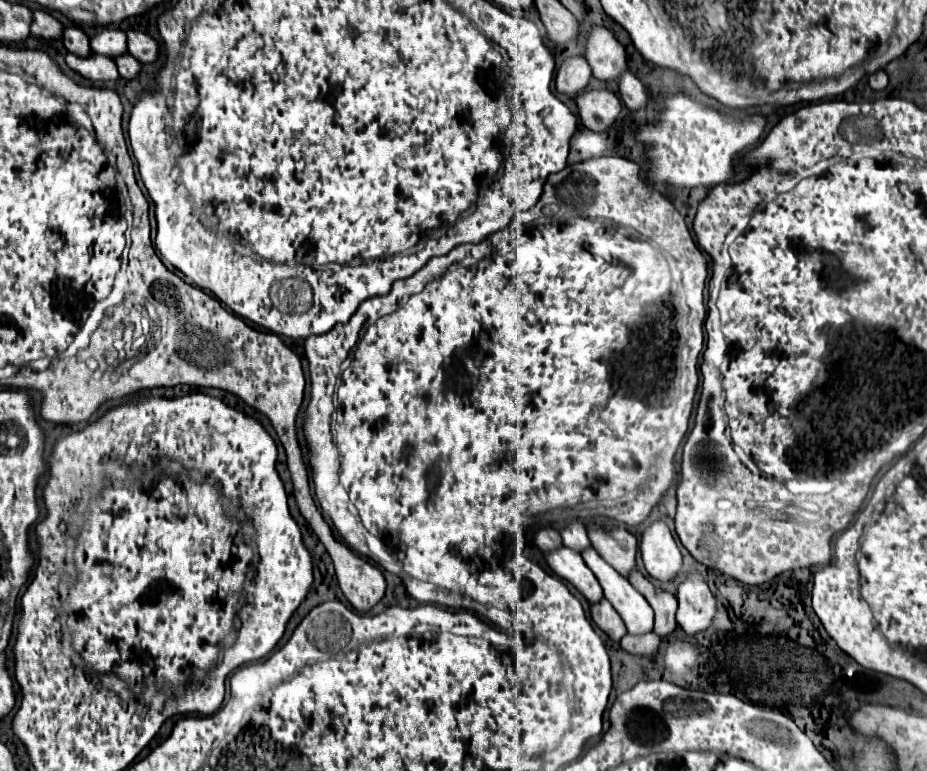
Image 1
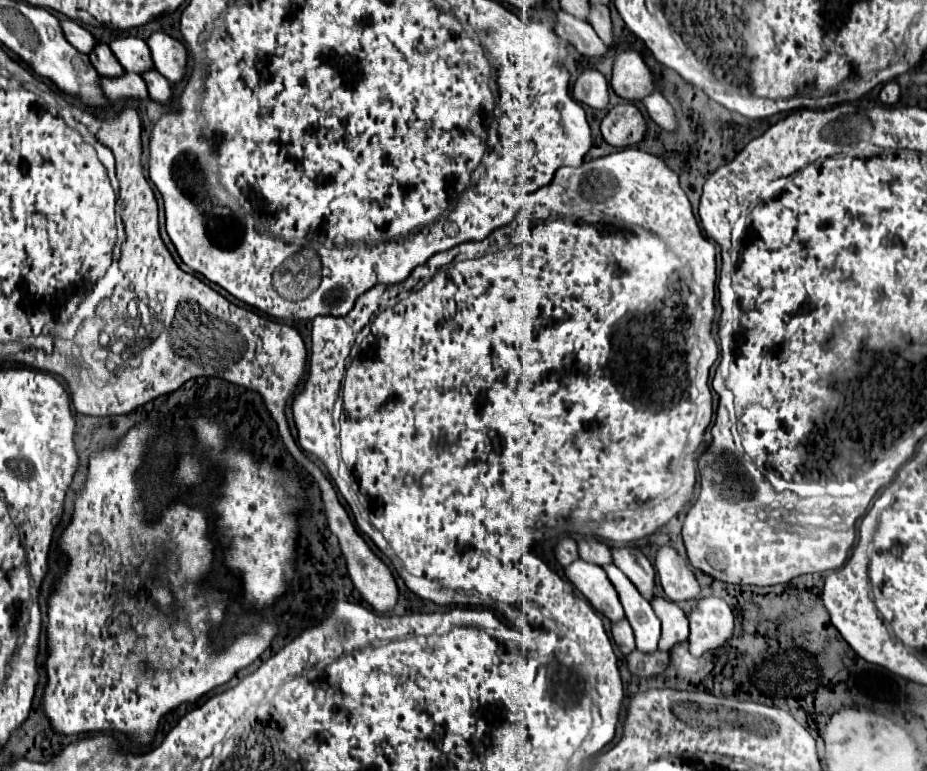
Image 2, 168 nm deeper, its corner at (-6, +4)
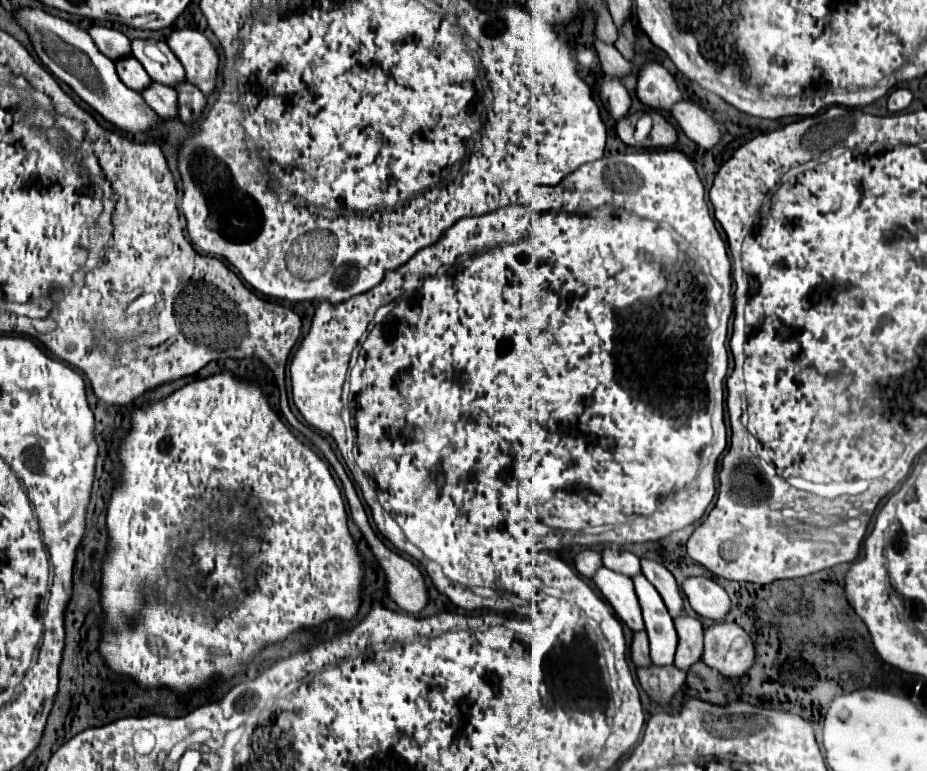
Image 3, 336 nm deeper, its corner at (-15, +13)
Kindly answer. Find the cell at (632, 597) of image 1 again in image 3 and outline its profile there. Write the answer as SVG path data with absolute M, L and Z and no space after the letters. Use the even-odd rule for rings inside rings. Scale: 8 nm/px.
M643 574L633 576L635 592L641 604L645 630L649 634L651 644L651 660L653 664L667 666L673 662L675 648L677 648L677 632L673 620L659 596L659 592L645 580Z

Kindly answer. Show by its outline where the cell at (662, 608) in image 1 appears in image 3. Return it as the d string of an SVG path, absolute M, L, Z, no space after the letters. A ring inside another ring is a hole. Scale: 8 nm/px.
M681 614L675 620L675 630L679 634L679 646L675 652L675 666L681 670L689 670L703 654L703 626L699 618L691 618L689 614Z

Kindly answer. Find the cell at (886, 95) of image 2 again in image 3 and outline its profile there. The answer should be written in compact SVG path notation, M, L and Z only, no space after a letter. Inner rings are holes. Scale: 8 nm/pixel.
M895 88L889 98L887 98L887 108L889 112L899 112L905 110L911 104L911 90L909 88Z

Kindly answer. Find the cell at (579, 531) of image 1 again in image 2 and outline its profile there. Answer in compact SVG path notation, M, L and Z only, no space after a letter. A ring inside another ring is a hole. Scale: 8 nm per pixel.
M596 539L578 541L578 551L580 551L580 557L588 563L594 563L594 565L600 565L600 567L614 563L610 549L604 543L596 541Z

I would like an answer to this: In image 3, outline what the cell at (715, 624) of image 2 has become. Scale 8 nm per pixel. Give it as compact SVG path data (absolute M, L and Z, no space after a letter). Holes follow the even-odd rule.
M723 620L705 628L703 660L707 666L719 670L723 676L743 676L753 658L753 642L737 622Z

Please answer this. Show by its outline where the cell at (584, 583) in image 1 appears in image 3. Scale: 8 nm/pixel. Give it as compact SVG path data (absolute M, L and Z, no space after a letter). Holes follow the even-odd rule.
M601 566L595 576L593 576L595 586L599 592L605 596L605 600L613 606L615 614L631 628L631 630L641 630L643 628L643 618L641 618L641 608L633 590L633 582L629 576L623 576L619 572L611 572L609 568Z

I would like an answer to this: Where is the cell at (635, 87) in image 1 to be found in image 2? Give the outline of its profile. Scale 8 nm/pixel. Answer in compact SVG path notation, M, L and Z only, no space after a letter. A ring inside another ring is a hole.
M654 91L652 95L648 95L644 99L644 105L648 109L648 115L652 117L652 121L656 121L662 129L666 131L676 131L678 129L678 119L674 115L672 105L662 97L660 91Z

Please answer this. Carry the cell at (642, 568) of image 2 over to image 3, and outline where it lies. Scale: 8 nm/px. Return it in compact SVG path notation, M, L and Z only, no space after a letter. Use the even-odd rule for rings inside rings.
M641 558L641 572L663 598L669 614L673 618L679 616L683 612L683 598L679 594L679 586L677 586L673 574L663 564L659 564L655 560L647 560L647 558Z

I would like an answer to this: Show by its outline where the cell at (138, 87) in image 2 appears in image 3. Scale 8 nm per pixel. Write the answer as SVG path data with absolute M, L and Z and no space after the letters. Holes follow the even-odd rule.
M151 82L145 90L141 90L141 96L147 106L151 106L161 118L173 118L177 116L177 96L171 86Z

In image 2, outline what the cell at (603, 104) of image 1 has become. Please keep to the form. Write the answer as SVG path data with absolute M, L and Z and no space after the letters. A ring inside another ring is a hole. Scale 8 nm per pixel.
M622 103L606 113L600 131L612 147L632 147L644 139L646 119L632 103Z

